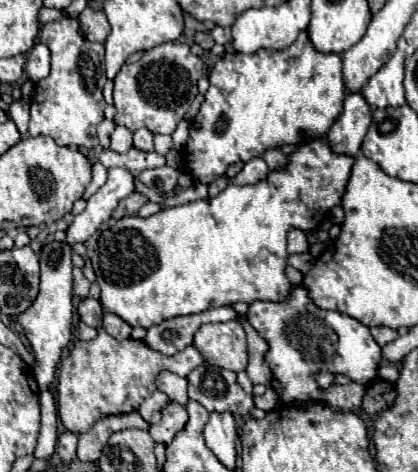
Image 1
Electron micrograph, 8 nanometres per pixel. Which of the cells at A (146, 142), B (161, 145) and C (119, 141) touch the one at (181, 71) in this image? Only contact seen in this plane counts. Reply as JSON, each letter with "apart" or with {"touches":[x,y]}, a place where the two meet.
{"A":{"touches":[146,128]},"B":{"touches":[162,133]},"C":{"touches":[125,126]}}

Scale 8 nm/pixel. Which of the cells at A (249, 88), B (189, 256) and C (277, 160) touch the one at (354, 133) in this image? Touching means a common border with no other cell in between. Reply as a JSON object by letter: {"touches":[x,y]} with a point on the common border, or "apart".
{"A":{"touches":[337,116]},"B":{"touches":[337,152]},"C":"apart"}

